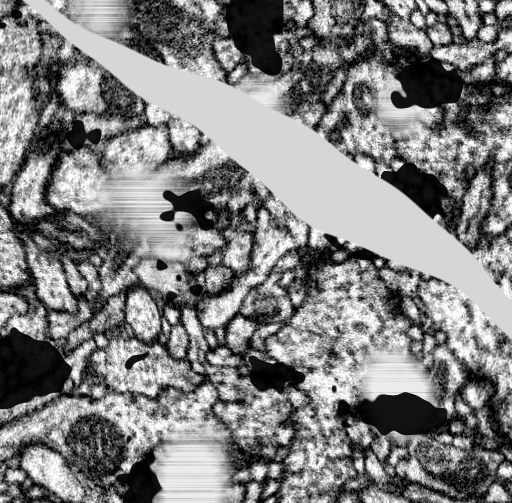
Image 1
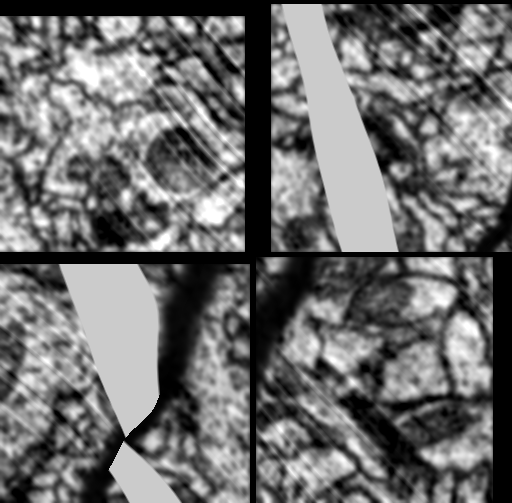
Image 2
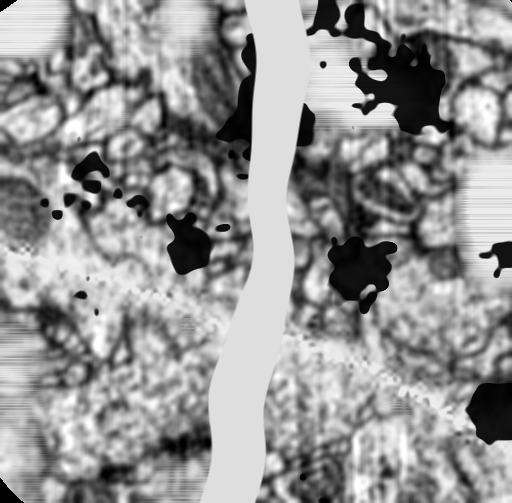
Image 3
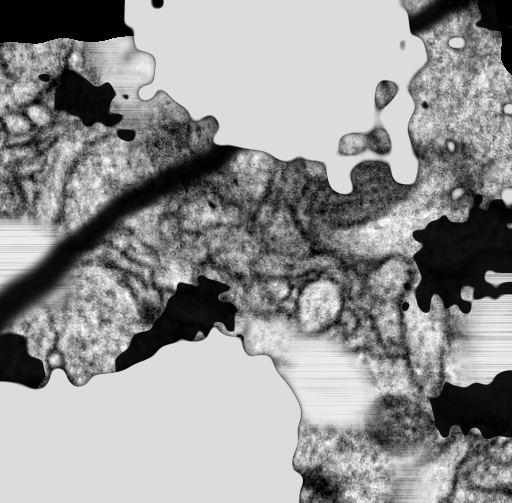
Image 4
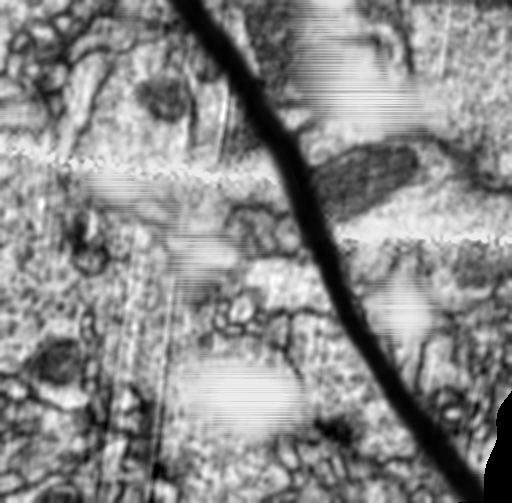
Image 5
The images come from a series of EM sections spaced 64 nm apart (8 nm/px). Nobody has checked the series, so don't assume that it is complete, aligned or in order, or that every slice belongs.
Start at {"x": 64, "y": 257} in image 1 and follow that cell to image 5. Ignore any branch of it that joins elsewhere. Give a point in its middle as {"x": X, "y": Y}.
{"x": 371, "y": 264}

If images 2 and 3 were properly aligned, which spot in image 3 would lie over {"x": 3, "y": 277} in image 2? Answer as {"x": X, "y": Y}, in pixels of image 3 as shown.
{"x": 447, "y": 487}

